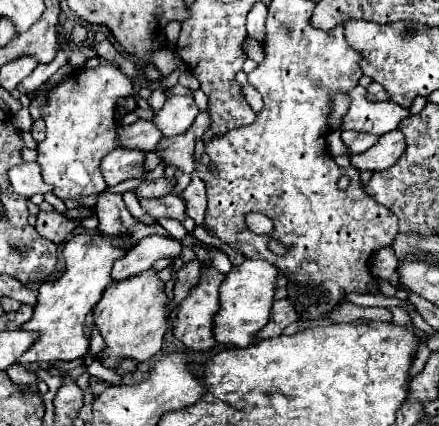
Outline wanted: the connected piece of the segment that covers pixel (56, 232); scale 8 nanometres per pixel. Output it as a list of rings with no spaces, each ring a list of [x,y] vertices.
[[[52,210],[52,212],[40,212],[38,216],[38,222],[36,222],[36,232],[54,242],[54,244],[62,244],[66,242],[66,238],[74,232],[74,228],[78,226],[78,220],[70,220],[68,216]]]

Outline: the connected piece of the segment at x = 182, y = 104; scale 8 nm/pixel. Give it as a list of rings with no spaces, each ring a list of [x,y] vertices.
[[[170,94],[164,108],[156,112],[154,122],[156,126],[162,130],[162,134],[168,136],[176,136],[176,134],[184,134],[192,122],[198,116],[198,106],[194,104],[194,98],[188,96],[176,96]]]

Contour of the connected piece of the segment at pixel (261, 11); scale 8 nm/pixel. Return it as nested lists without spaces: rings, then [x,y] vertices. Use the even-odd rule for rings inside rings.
[[[258,2],[248,12],[248,20],[246,20],[248,38],[262,42],[264,40],[264,22],[266,22],[266,4]]]

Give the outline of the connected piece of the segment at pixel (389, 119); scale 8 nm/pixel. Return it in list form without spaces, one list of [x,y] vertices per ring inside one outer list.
[[[356,86],[350,96],[348,112],[342,120],[342,130],[356,130],[356,132],[374,132],[378,136],[396,130],[398,124],[410,116],[410,110],[400,108],[392,102],[370,102],[366,98],[366,88]]]

